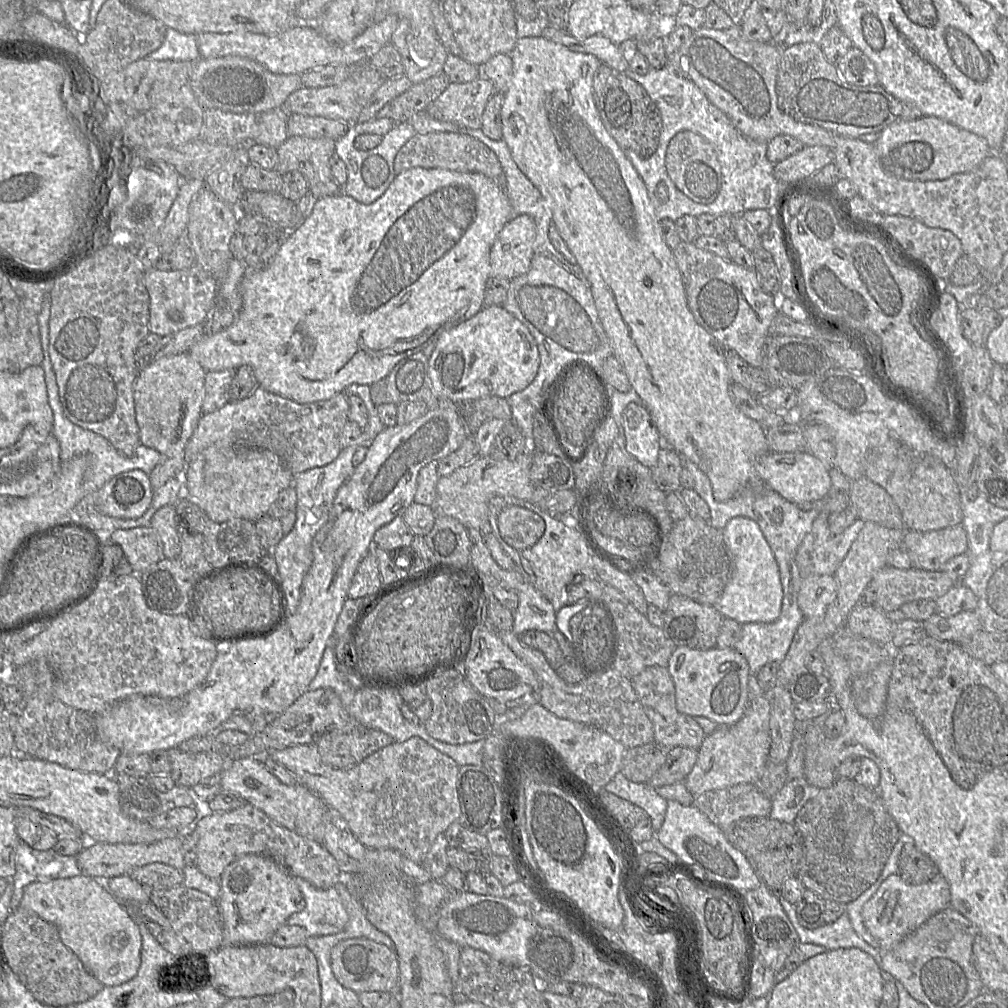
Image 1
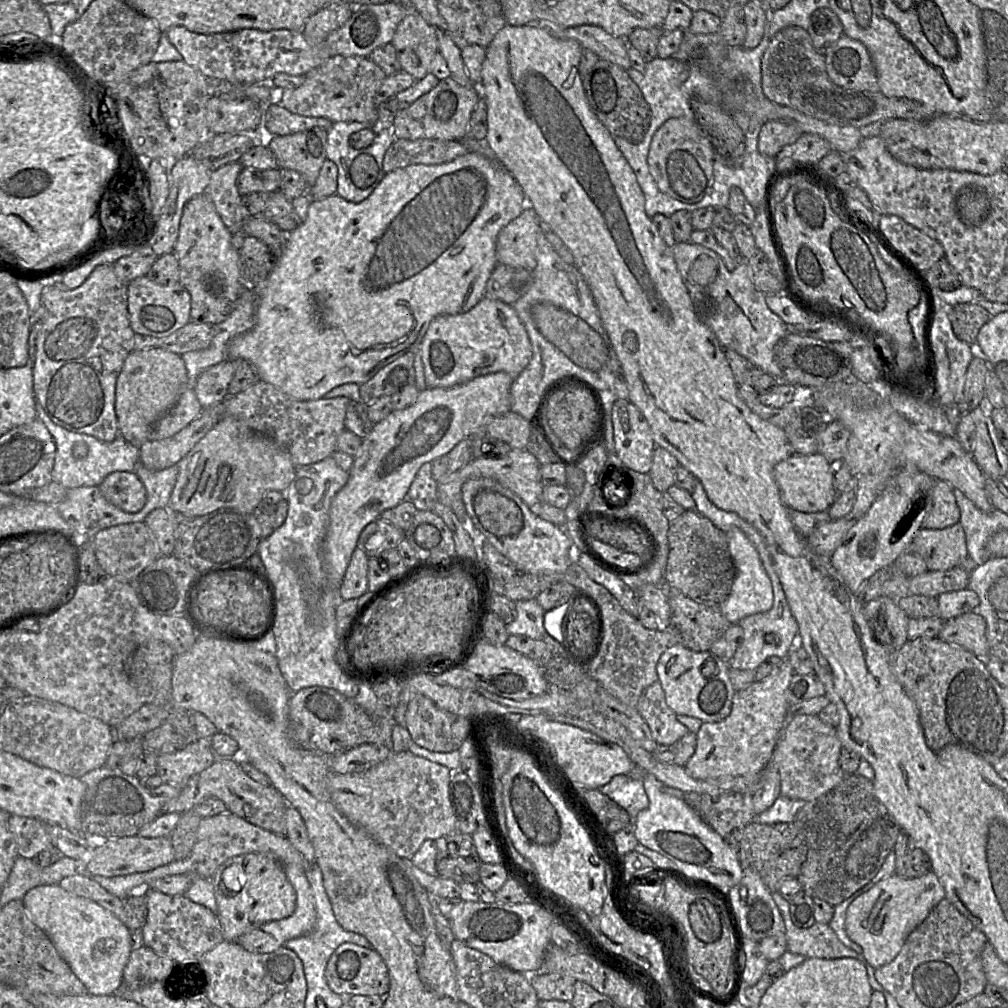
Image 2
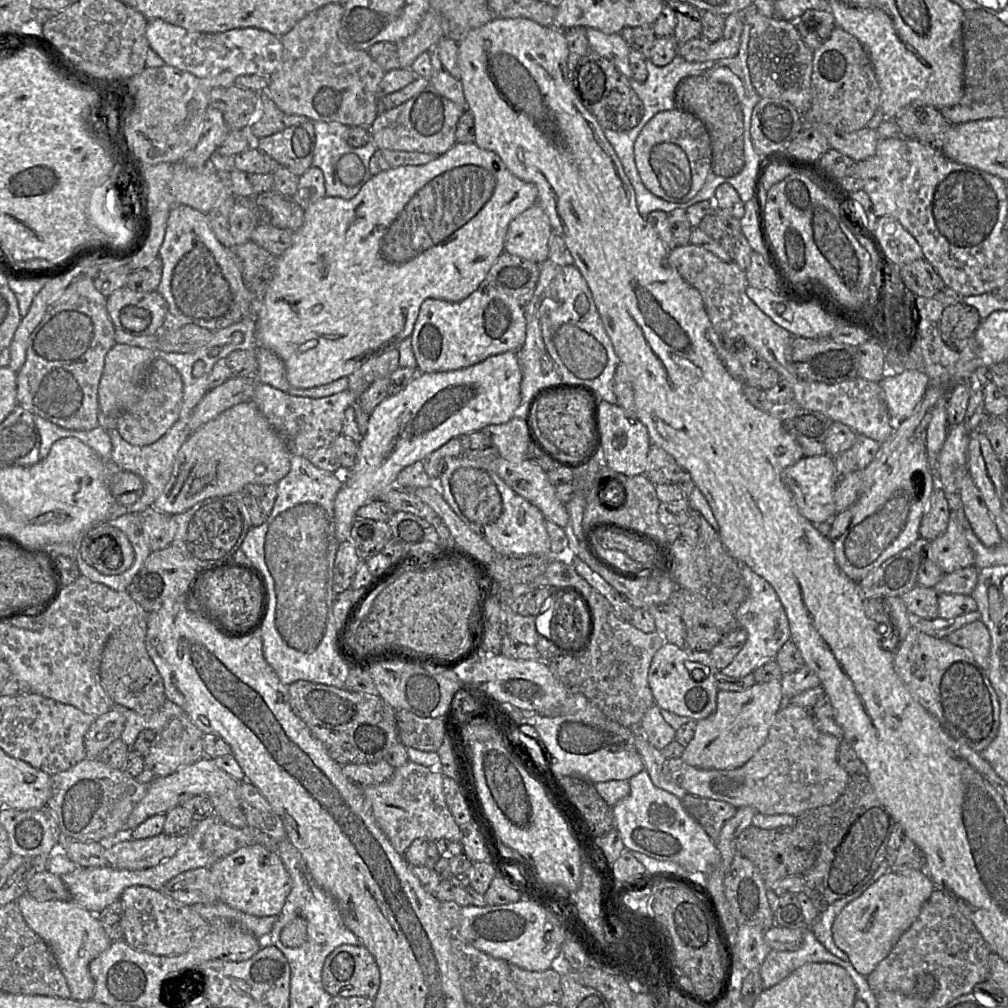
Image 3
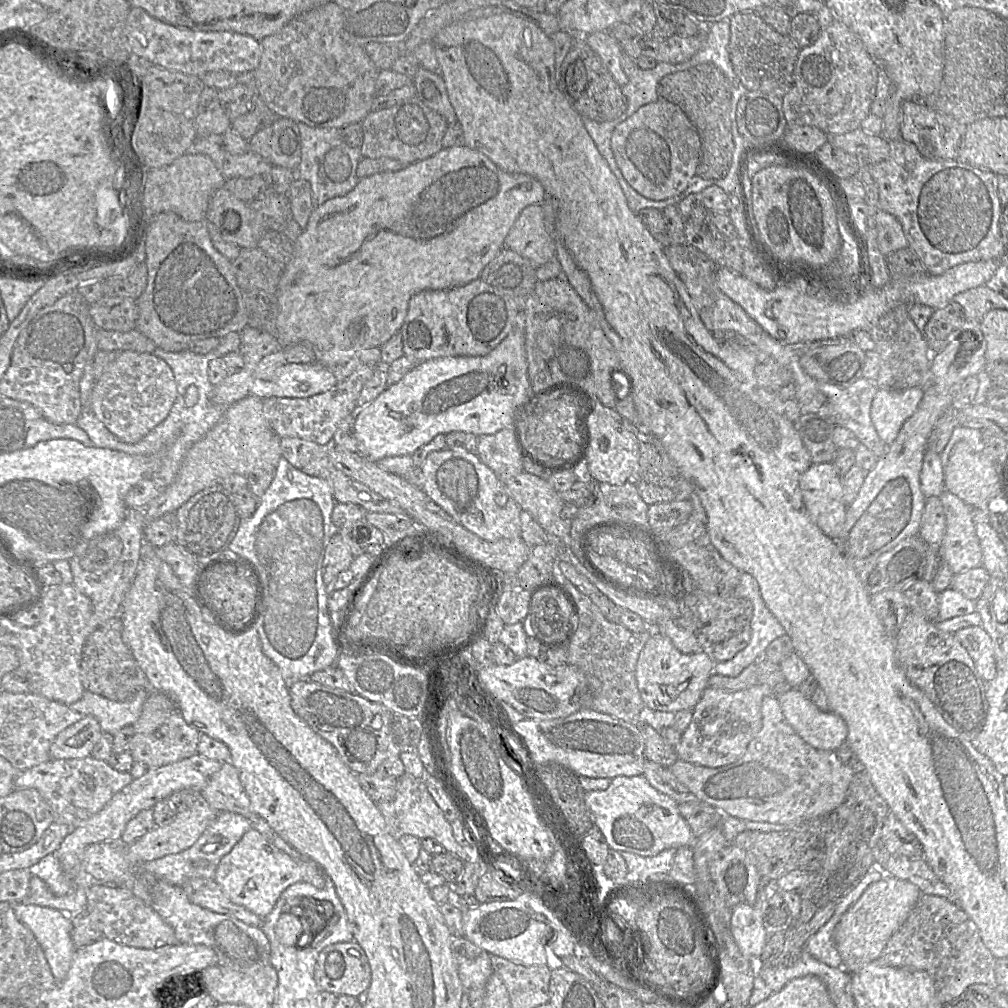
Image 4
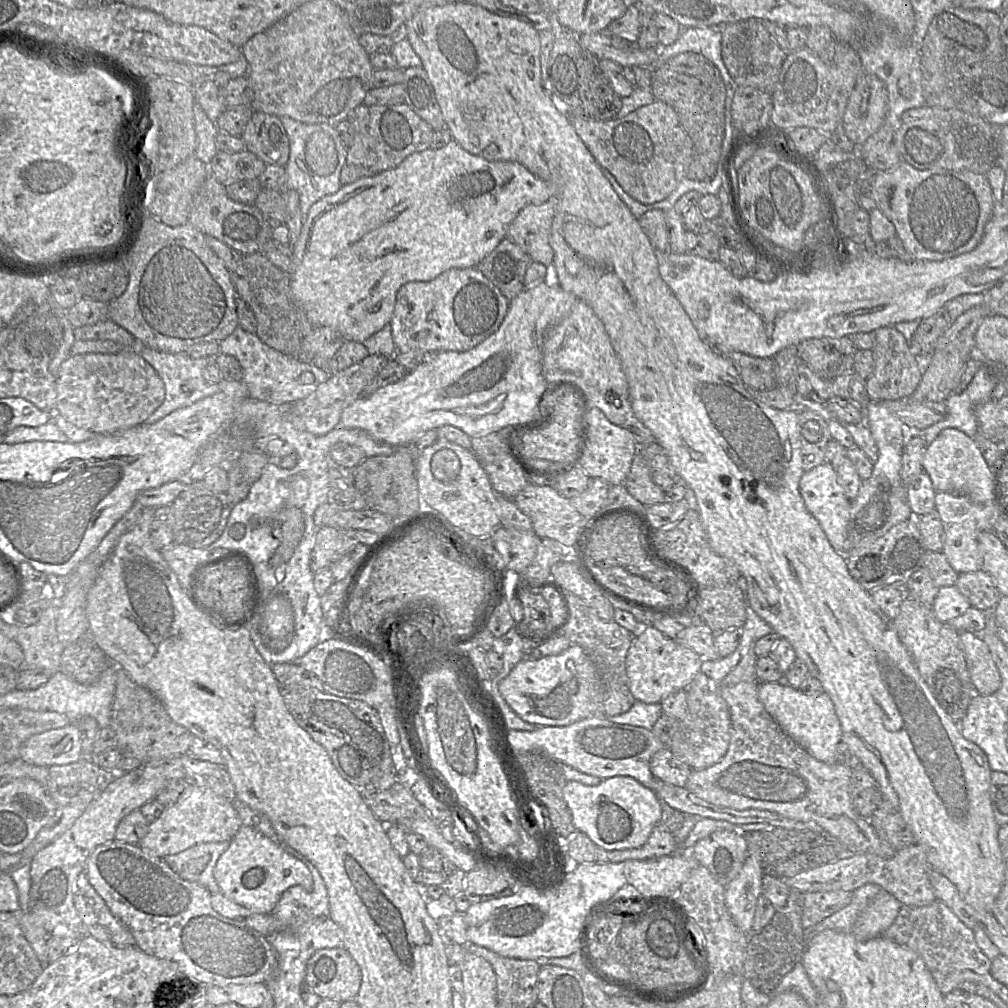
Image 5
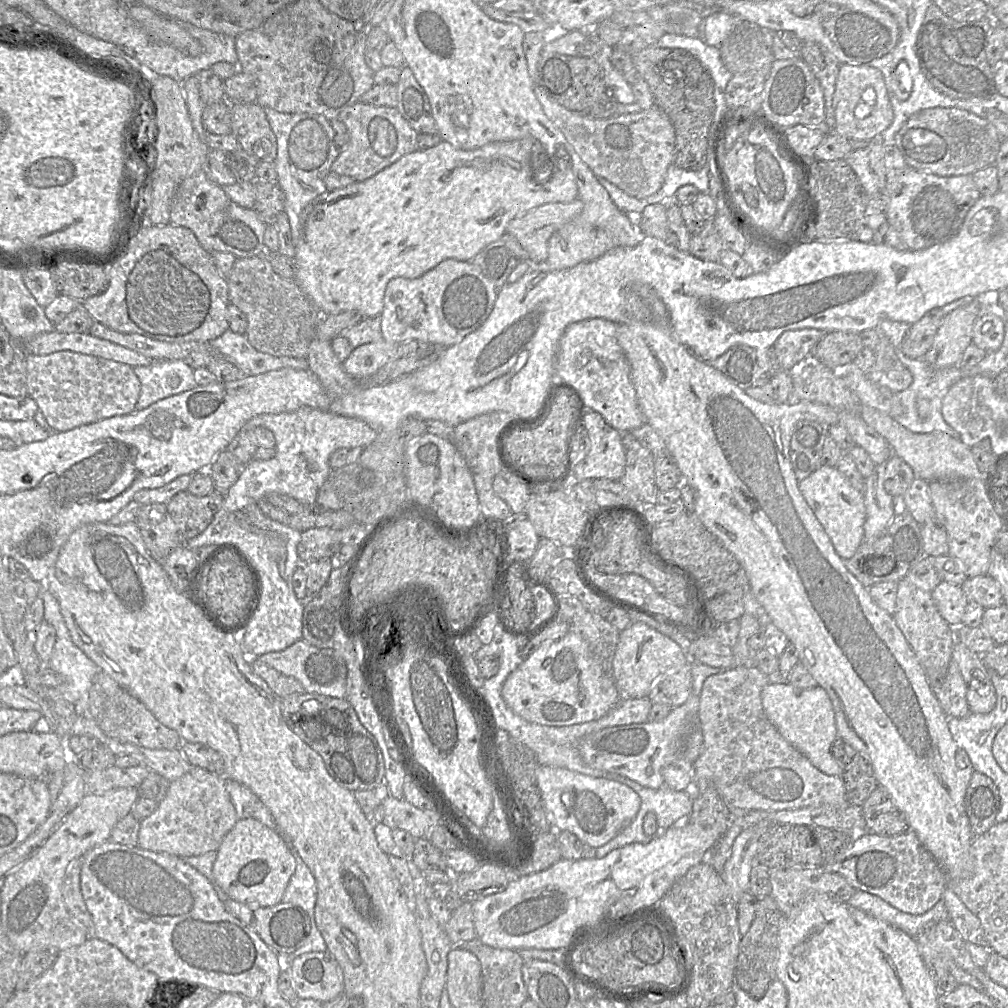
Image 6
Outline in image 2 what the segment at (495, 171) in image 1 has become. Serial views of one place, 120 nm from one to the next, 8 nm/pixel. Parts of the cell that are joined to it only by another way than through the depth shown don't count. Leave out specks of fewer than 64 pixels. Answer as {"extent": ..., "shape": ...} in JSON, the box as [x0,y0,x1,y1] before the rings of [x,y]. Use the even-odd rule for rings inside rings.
{"extent":[383,140,470,173],"shape":[[[396,140],[385,152],[383,170],[390,173],[413,164],[439,165],[470,152],[460,141]]]}

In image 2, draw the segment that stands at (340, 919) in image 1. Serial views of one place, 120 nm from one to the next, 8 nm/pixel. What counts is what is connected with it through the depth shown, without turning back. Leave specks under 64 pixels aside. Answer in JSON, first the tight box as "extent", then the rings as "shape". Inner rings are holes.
{"extent":[259,864,317,943],"shape":[[[290,864],[284,865],[284,868],[297,894],[295,911],[287,918],[270,921],[259,927],[281,943],[311,932],[317,919],[315,898],[305,870]]]}

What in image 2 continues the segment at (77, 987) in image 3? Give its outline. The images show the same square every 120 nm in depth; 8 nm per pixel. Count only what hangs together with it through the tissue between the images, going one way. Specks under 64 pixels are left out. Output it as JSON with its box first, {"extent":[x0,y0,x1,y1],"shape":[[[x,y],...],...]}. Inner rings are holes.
{"extent":[22,884,140,995],"shape":[[[59,884],[39,885],[30,889],[22,898],[22,903],[31,921],[48,936],[58,954],[85,985],[88,994],[112,995],[119,990],[123,983],[123,972],[130,954],[140,944],[140,931],[130,931],[109,910],[90,899],[67,892]]]}

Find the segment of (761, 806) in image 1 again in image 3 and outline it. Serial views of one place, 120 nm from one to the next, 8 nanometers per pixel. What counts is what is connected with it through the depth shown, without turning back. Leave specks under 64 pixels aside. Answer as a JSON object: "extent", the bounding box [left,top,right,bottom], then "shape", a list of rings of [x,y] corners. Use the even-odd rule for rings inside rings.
{"extent":[682,793,738,842],"shape":[[[687,793],[682,799],[685,810],[704,828],[716,842],[724,824],[732,818],[738,808],[720,800],[713,800]]]}

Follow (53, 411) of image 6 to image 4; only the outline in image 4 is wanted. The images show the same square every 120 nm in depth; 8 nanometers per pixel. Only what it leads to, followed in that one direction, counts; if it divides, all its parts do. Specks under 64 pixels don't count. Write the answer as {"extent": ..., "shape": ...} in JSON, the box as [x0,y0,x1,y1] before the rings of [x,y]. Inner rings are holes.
{"extent":[89,351,177,442],"shape":[[[120,351],[95,381],[89,410],[118,439],[139,442],[163,422],[177,397],[177,385],[170,366],[153,353]]]}

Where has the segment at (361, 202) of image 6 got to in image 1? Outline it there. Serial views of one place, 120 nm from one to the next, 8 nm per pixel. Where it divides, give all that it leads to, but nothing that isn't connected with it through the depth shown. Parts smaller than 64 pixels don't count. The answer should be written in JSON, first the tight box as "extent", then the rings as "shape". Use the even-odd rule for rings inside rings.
{"extent":[188,168,514,404],"shape":[[[411,168],[406,170],[398,175],[396,175],[393,182],[387,188],[385,193],[379,197],[375,202],[369,205],[361,204],[347,196],[343,193],[334,195],[334,196],[326,196],[321,199],[318,199],[313,207],[313,211],[311,215],[304,220],[300,227],[298,227],[295,231],[290,231],[289,236],[285,240],[285,242],[281,245],[278,252],[276,253],[271,264],[263,269],[263,270],[248,270],[246,275],[243,277],[242,282],[240,284],[240,292],[242,296],[242,308],[237,317],[237,319],[227,328],[216,332],[216,333],[205,333],[202,337],[196,341],[192,347],[188,350],[188,353],[191,357],[196,360],[201,367],[206,371],[220,371],[224,369],[234,369],[236,370],[238,367],[242,365],[248,365],[253,369],[254,375],[258,382],[258,385],[264,388],[265,390],[280,395],[284,398],[297,402],[299,404],[307,404],[314,403],[318,401],[329,400],[333,396],[338,393],[346,393],[347,387],[352,384],[360,384],[360,385],[372,385],[377,381],[386,377],[391,370],[396,366],[398,362],[407,356],[411,356],[413,348],[416,348],[427,340],[438,340],[439,336],[451,328],[461,324],[462,322],[472,318],[476,315],[483,307],[484,307],[484,294],[485,287],[488,279],[491,277],[491,266],[490,266],[490,251],[492,245],[494,244],[498,234],[503,229],[503,227],[508,223],[514,216],[513,209],[509,198],[505,191],[499,186],[499,184],[480,173],[461,173],[456,171],[450,171],[441,168]]]}

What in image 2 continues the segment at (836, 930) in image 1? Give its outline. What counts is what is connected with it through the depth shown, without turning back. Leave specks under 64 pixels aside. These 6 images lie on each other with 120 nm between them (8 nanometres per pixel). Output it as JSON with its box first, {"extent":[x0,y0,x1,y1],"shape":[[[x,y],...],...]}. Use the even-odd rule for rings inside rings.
{"extent":[772,891,865,965],"shape":[[[778,891],[772,892],[772,897],[783,917],[788,951],[802,954],[807,958],[854,958],[865,965],[861,953],[844,945],[829,923],[816,922],[809,928],[797,927],[790,914],[790,904]]]}

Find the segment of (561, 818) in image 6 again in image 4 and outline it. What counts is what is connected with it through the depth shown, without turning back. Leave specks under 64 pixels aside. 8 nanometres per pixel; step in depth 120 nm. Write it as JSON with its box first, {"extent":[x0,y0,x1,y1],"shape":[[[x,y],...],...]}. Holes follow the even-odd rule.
{"extent":[584,776,696,856],"shape":[[[617,776],[606,790],[589,791],[584,803],[610,849],[640,856],[654,856],[668,848],[693,846],[696,836],[678,810],[678,803],[659,792],[643,776]]]}

